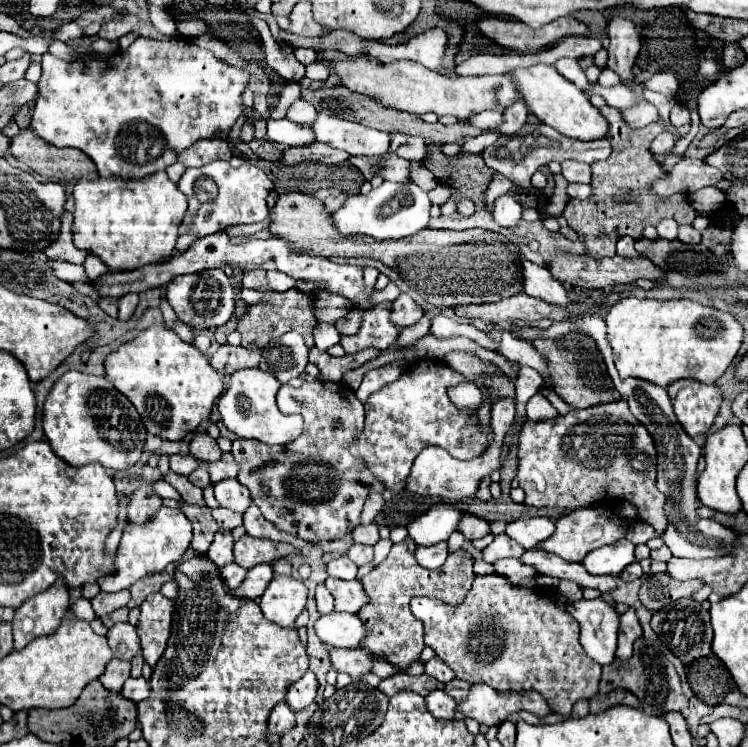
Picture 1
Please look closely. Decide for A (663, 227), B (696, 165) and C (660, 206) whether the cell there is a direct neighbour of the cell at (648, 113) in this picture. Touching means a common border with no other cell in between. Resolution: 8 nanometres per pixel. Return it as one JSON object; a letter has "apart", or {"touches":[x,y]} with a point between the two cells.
{"A":"apart","B":"apart","C":{"touches":[638,126]}}

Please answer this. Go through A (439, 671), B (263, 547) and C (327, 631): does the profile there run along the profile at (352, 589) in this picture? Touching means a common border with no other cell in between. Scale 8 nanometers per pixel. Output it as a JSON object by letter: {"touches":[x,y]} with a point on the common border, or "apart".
{"A":"apart","B":"apart","C":{"touches":[345,612]}}

